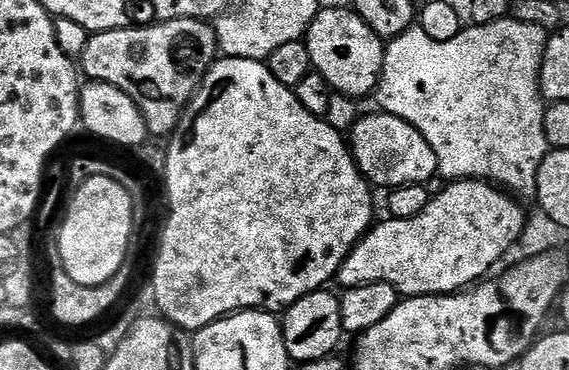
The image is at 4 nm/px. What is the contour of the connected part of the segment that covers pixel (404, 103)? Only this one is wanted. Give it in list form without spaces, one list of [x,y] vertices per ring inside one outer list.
[[[512,19],[487,23],[486,25],[470,24],[468,27],[462,28],[461,33],[456,37],[445,43],[435,42],[418,27],[403,31],[403,35],[392,38],[386,44],[383,71],[375,90],[376,108],[382,113],[390,113],[407,123],[411,123],[411,127],[415,127],[415,131],[419,131],[419,135],[423,135],[423,139],[427,139],[427,143],[431,143],[431,151],[435,151],[435,159],[437,160],[437,172],[442,178],[446,177],[444,179],[446,182],[452,183],[466,179],[487,181],[508,191],[514,198],[536,198],[539,167],[543,163],[545,154],[550,150],[547,135],[543,131],[543,115],[547,102],[541,95],[541,64],[545,54],[546,40],[547,30],[543,27],[539,27],[535,23],[523,23]]]

